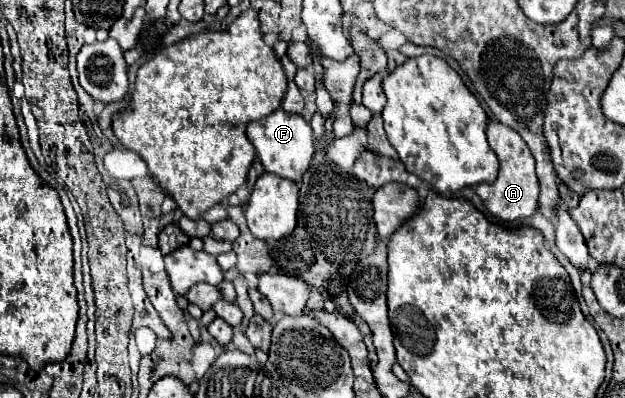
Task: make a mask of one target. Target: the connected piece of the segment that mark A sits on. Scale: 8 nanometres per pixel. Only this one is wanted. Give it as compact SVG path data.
M492 120L488 124L486 134L488 134L488 142L490 142L492 150L496 152L496 156L500 160L500 172L492 184L478 184L478 188L476 188L478 196L482 198L484 206L504 222L532 216L538 208L538 178L536 178L534 160L532 160L532 154L528 152L528 146L524 144L524 140L520 138L518 132L514 132L512 128L500 124L496 120Z

